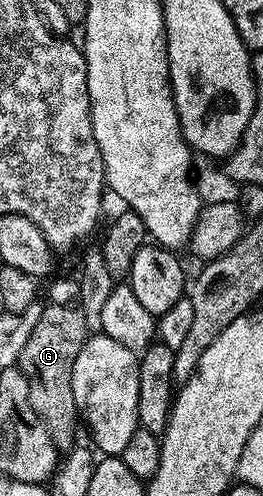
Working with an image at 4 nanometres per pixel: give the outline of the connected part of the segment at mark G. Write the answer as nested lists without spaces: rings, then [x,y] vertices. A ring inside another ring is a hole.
[[[49,304],[42,309],[36,328],[28,334],[27,344],[23,344],[19,369],[29,378],[31,408],[35,408],[35,416],[39,416],[54,446],[61,452],[70,451],[78,441],[79,413],[72,398],[72,368],[90,334],[83,312],[76,305]]]

